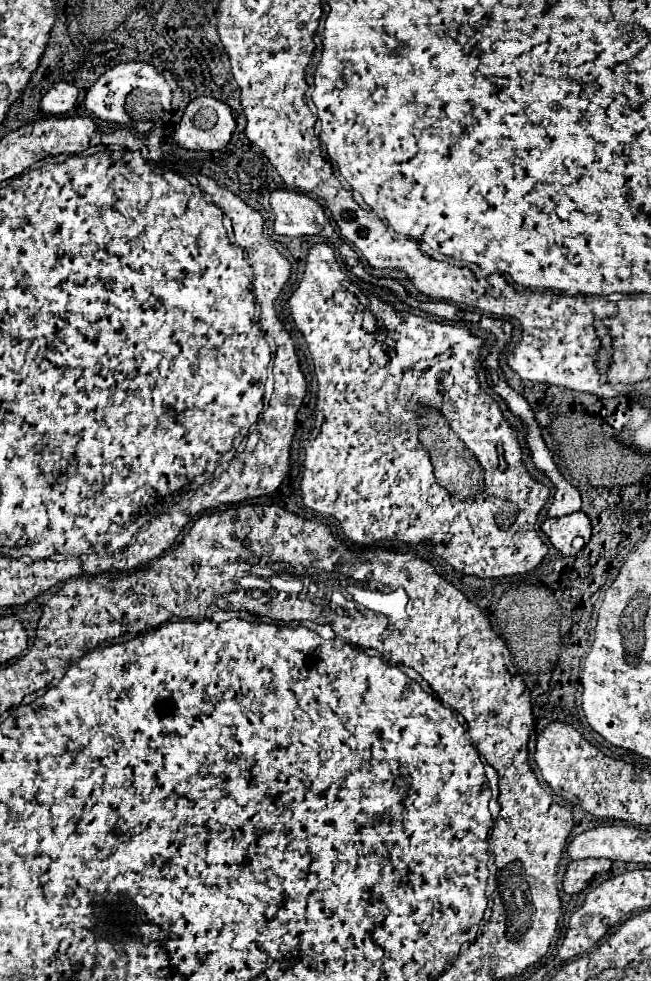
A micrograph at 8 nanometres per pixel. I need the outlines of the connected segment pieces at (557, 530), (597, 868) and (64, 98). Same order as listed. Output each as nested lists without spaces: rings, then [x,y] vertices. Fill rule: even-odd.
[[[573,512],[561,518],[547,518],[541,524],[543,532],[549,536],[551,544],[563,554],[563,556],[575,556],[577,550],[573,550],[571,542],[575,536],[583,536],[585,542],[591,538],[591,520],[585,512]]]
[[[593,858],[593,860],[571,860],[567,864],[565,870],[565,878],[563,878],[563,890],[567,894],[577,894],[581,892],[595,876],[609,872],[611,862],[601,858]]]
[[[59,82],[55,86],[49,88],[49,92],[41,98],[39,106],[41,112],[47,116],[57,116],[57,114],[65,114],[69,108],[73,108],[75,100],[77,100],[79,90],[73,84],[67,82]]]

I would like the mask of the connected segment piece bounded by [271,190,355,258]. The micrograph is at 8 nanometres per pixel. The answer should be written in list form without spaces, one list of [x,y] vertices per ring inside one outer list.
[[[273,190],[271,208],[275,212],[275,232],[277,234],[283,234],[283,236],[319,234],[319,236],[329,238],[329,242],[339,248],[339,252],[343,252],[345,258],[355,256],[351,252],[351,246],[347,246],[335,232],[329,218],[325,216],[323,206],[317,200],[305,194],[291,192],[291,190]]]

